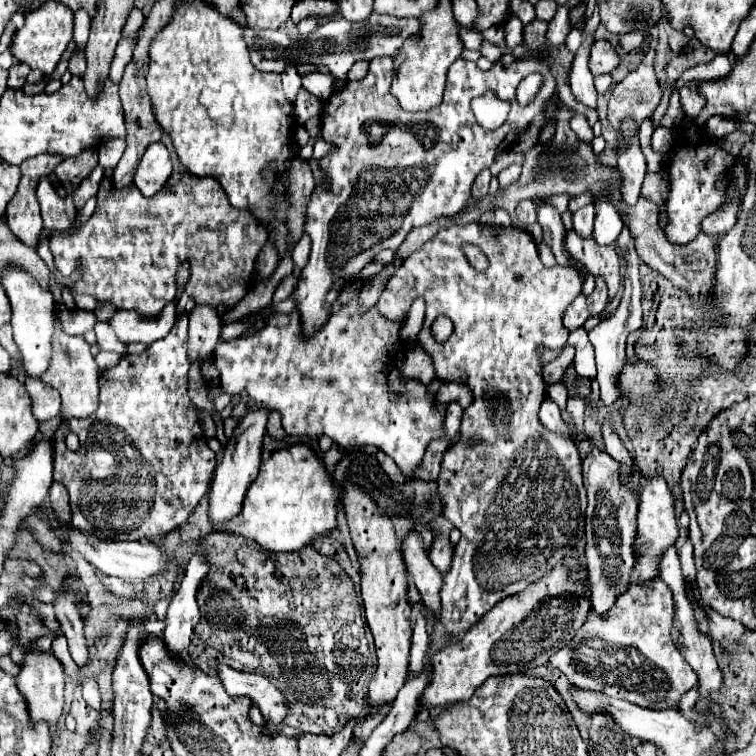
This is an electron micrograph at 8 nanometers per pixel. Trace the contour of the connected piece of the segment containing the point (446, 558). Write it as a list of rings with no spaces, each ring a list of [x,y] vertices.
[[[431,529],[431,533],[433,533],[433,541],[427,547],[427,557],[431,559],[431,563],[435,565],[435,569],[441,575],[447,575],[449,573],[449,567],[451,567],[451,557],[453,557],[455,545],[443,533],[433,531],[433,529]]]

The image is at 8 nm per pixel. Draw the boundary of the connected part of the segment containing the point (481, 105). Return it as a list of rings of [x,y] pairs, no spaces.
[[[483,95],[476,97],[471,102],[472,111],[477,119],[477,123],[483,129],[497,129],[505,123],[509,105],[507,101],[493,99],[493,95]]]

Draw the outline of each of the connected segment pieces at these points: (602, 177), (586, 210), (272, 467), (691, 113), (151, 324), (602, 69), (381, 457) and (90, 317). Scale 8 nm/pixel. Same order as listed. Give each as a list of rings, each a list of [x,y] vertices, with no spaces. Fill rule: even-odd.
[[[561,107],[559,109],[559,117],[557,117],[557,131],[553,135],[553,139],[545,145],[535,145],[533,149],[529,149],[525,153],[525,163],[523,163],[523,173],[519,177],[517,183],[513,183],[505,193],[497,193],[495,197],[491,195],[485,195],[481,201],[473,199],[471,197],[471,203],[465,211],[457,213],[455,223],[457,225],[467,225],[467,223],[473,223],[473,221],[479,221],[479,217],[487,211],[493,211],[495,207],[501,207],[505,209],[511,219],[513,219],[513,225],[521,227],[515,219],[515,207],[519,201],[523,199],[531,199],[535,195],[555,195],[555,193],[565,193],[565,195],[581,195],[583,191],[587,189],[593,189],[595,195],[599,195],[601,187],[609,187],[609,199],[613,199],[613,205],[619,207],[621,205],[621,197],[619,197],[619,173],[611,171],[611,169],[605,169],[601,163],[595,161],[595,155],[591,151],[591,145],[579,141],[575,137],[575,133],[571,131],[569,127],[569,115],[567,115],[567,109]]]
[[[585,205],[573,213],[573,231],[585,239],[593,239],[595,205]]]
[[[307,445],[283,447],[283,449],[273,451],[271,457],[261,463],[257,479],[249,485],[249,491],[245,493],[241,513],[231,519],[231,529],[227,529],[227,533],[251,539],[259,547],[269,549],[269,551],[295,551],[295,549],[311,543],[313,537],[325,535],[329,529],[337,527],[339,499],[341,499],[341,495],[339,495],[337,485],[333,483],[331,475],[325,471],[321,459],[311,451],[311,447],[307,447]]]
[[[691,81],[691,83],[685,83],[681,89],[681,103],[687,119],[693,119],[705,105],[705,99],[701,99],[701,95],[697,93],[697,85],[699,85],[697,81]]]
[[[179,295],[175,301],[167,303],[161,315],[157,317],[145,317],[137,311],[115,311],[109,323],[113,325],[121,343],[127,345],[143,343],[149,347],[153,341],[163,339],[169,333],[169,327],[173,327],[177,315],[177,303],[179,303]]]
[[[597,39],[591,47],[591,59],[589,59],[589,69],[591,73],[597,77],[597,75],[603,75],[603,73],[611,73],[619,67],[621,63],[621,57],[615,49],[615,45],[611,45],[611,41],[607,39]]]
[[[377,451],[377,461],[381,463],[381,467],[383,467],[383,471],[395,481],[395,483],[403,483],[405,479],[403,479],[403,475],[401,475],[401,471],[399,471],[399,467],[393,463],[393,459],[389,459],[389,455],[385,455],[383,451]]]
[[[61,307],[61,319],[63,319],[63,329],[69,335],[85,335],[95,325],[95,315],[89,311],[69,313],[65,307]]]

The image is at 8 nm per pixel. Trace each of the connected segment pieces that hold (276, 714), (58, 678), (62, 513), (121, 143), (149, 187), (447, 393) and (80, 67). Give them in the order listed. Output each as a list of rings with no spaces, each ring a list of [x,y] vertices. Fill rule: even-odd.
[[[219,665],[217,673],[229,695],[249,697],[261,709],[261,715],[267,721],[269,729],[279,731],[283,727],[289,701],[267,677],[257,673],[235,671],[227,665]]]
[[[15,647],[11,651],[11,659],[23,665],[21,673],[17,675],[17,687],[19,687],[21,695],[25,697],[29,719],[33,721],[33,725],[45,721],[49,725],[51,739],[55,739],[57,723],[59,723],[59,717],[63,715],[63,705],[65,705],[65,697],[63,697],[65,677],[61,673],[61,663],[49,653],[35,653],[35,655],[25,655],[25,653],[27,653],[27,649],[19,649],[19,647]]]
[[[53,483],[53,485],[51,485],[49,501],[51,501],[51,507],[55,509],[55,515],[57,515],[57,519],[61,521],[61,525],[69,525],[69,521],[71,521],[71,511],[69,511],[67,489],[65,489],[63,483]]]
[[[111,139],[105,141],[99,149],[99,165],[101,167],[115,167],[115,163],[121,159],[125,151],[125,139]]]
[[[151,143],[139,161],[133,183],[145,197],[151,197],[167,183],[171,171],[167,147],[163,143]]]
[[[455,383],[441,385],[439,393],[437,393],[437,403],[443,403],[443,405],[459,403],[465,409],[471,403],[471,391],[463,385],[455,385]]]
[[[77,47],[67,61],[67,71],[71,71],[71,75],[83,75],[85,73],[85,55]]]

